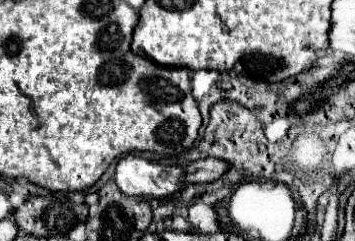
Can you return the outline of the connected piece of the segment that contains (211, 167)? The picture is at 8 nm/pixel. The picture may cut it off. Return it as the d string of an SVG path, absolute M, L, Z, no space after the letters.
M203 158L197 162L189 162L187 166L183 166L185 178L183 184L199 184L199 182L213 182L217 178L221 178L221 174L227 170L227 162L219 160L219 158Z

